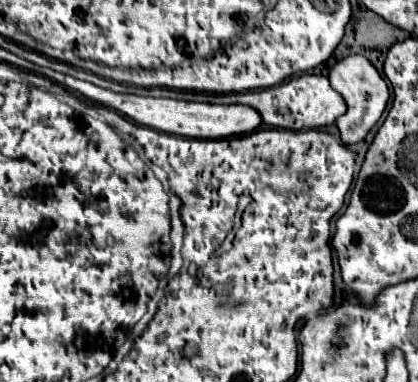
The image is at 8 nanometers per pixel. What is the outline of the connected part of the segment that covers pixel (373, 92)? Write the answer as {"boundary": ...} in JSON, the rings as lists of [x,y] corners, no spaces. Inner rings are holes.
{"boundary":[[[359,54],[347,56],[347,58],[339,60],[339,62],[335,62],[331,66],[331,70],[329,70],[329,82],[347,102],[347,112],[341,118],[337,118],[337,128],[341,132],[341,140],[347,146],[355,144],[355,142],[363,140],[367,136],[367,132],[381,118],[381,114],[383,114],[383,110],[387,106],[387,100],[389,100],[389,86],[381,78],[377,68],[365,56],[359,56]]]}

